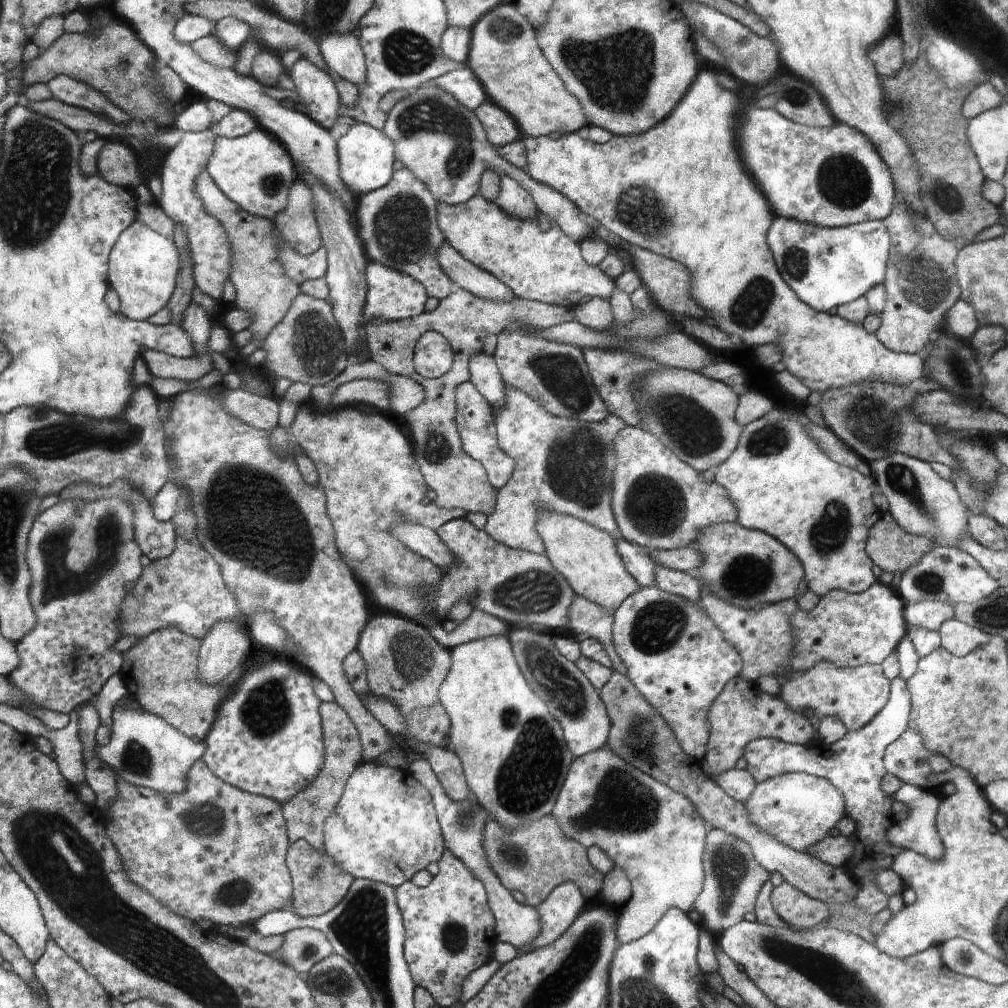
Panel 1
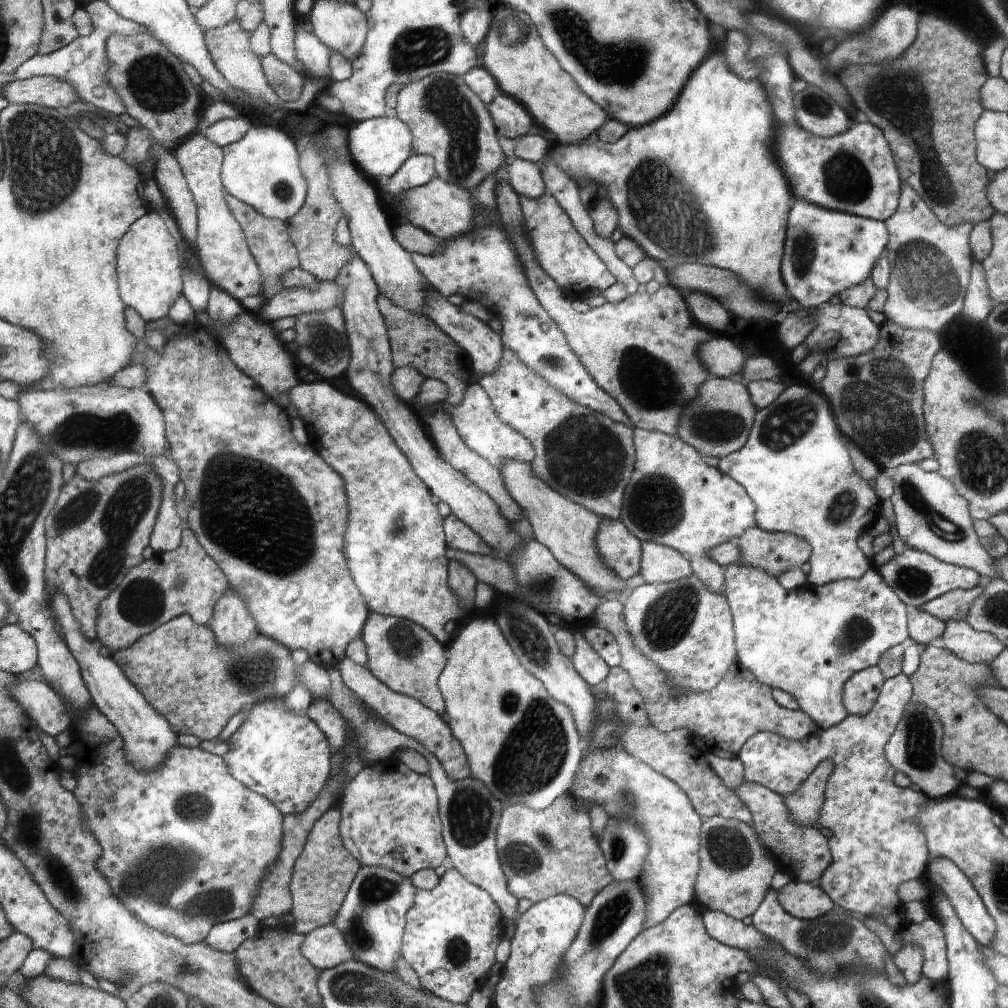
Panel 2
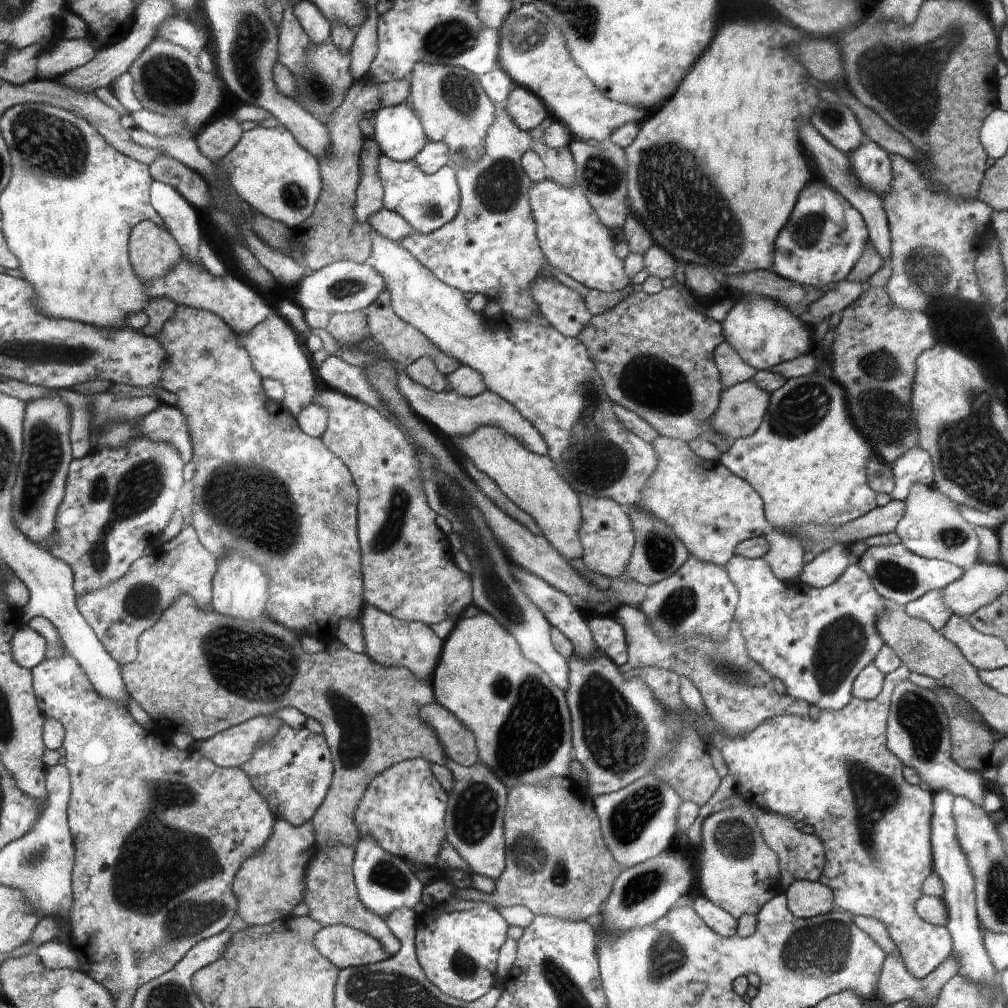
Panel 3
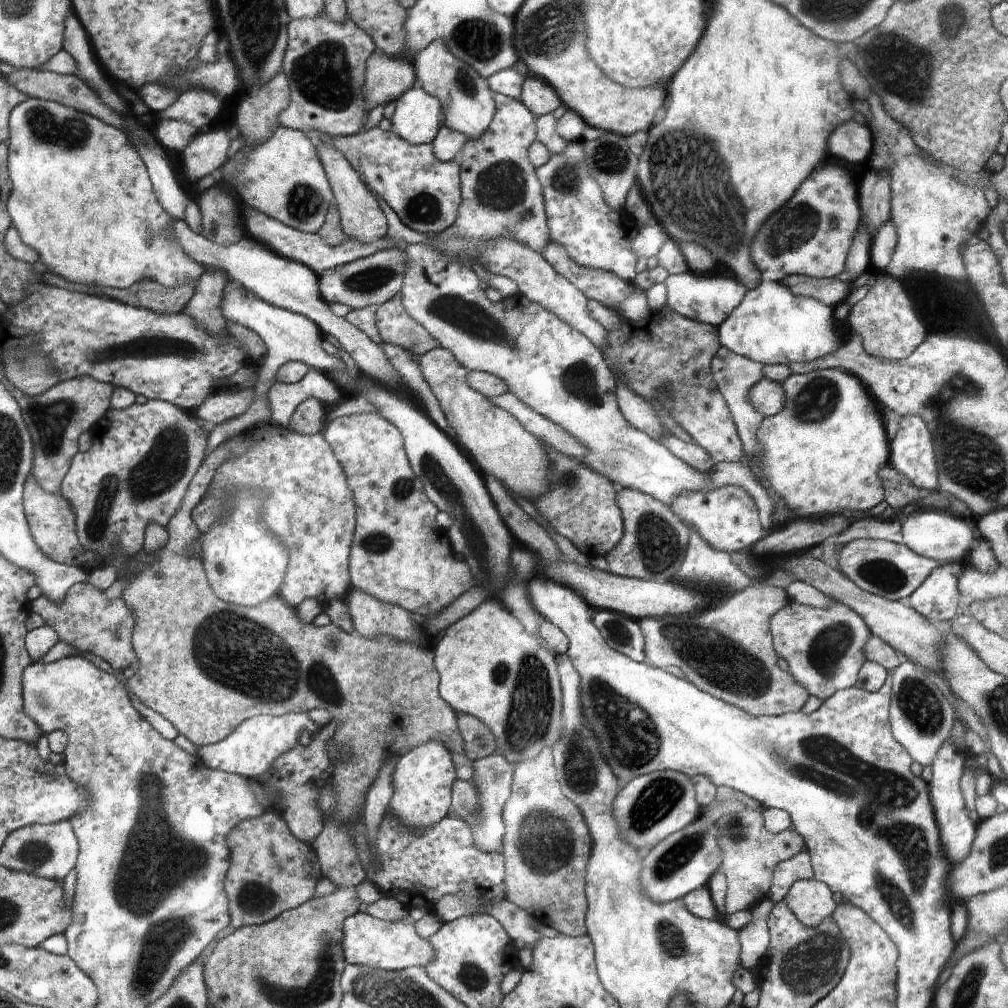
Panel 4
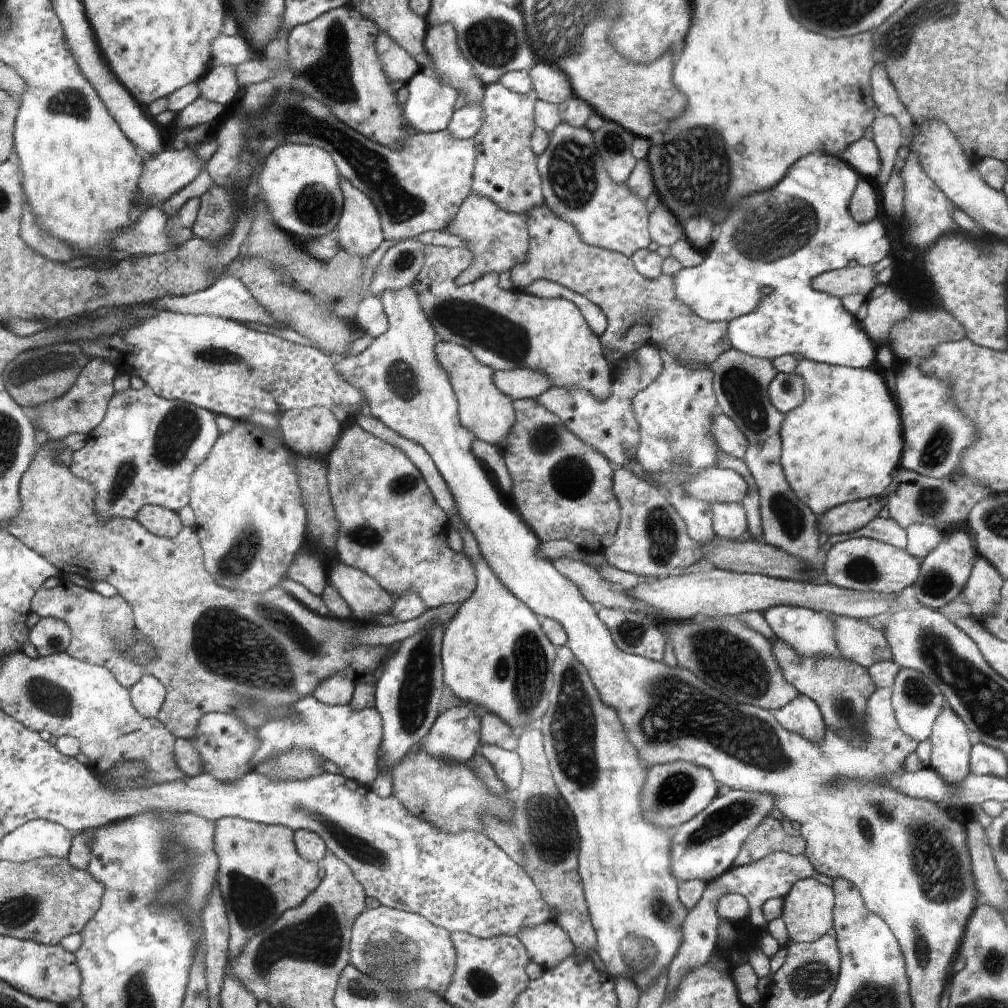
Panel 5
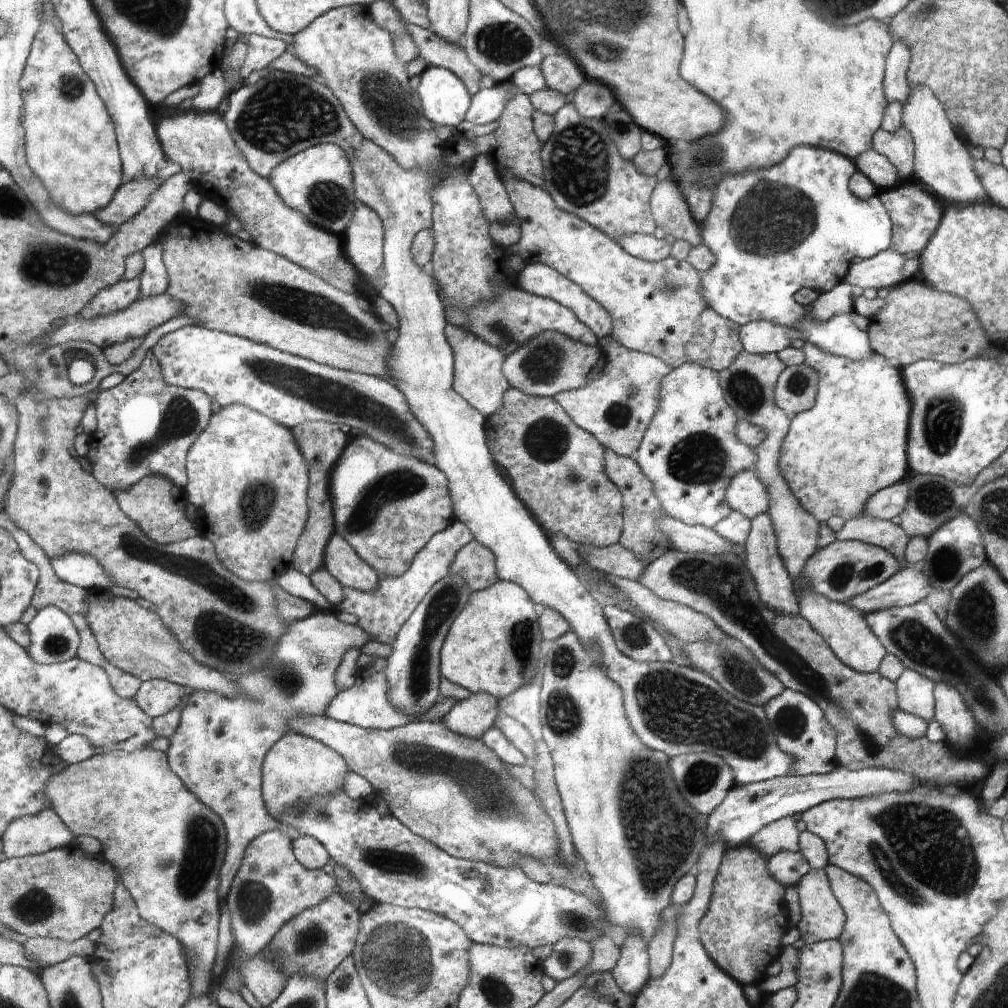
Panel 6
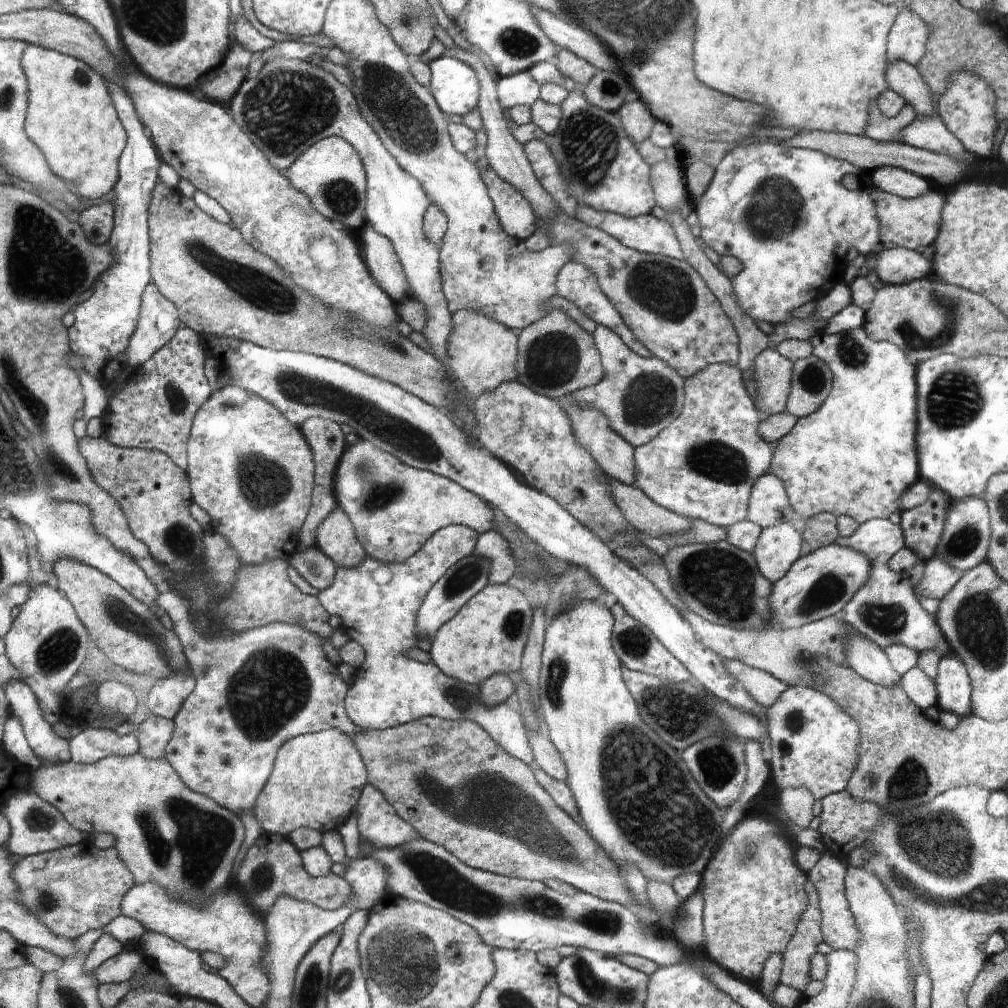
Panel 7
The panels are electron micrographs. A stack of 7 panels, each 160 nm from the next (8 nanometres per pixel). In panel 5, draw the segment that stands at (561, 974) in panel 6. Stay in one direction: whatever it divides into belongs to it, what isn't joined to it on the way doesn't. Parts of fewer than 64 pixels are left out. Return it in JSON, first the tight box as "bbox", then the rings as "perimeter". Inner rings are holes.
{"bbox":[516,922,575,969],"perimeter":[[[556,922],[523,929],[516,937],[523,942],[532,960],[545,969],[556,968],[561,961],[575,954],[573,942]]]}

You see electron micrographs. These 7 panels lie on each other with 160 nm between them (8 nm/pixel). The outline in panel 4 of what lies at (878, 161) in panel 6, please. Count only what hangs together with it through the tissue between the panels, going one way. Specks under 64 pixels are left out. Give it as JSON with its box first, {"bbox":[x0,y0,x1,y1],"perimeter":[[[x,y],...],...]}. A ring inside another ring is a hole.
{"bbox":[832,122,873,164],"perimeter":[[[854,122],[836,126],[832,132],[832,154],[850,162],[860,164],[868,162],[873,152],[873,134],[870,128],[864,128]]]}

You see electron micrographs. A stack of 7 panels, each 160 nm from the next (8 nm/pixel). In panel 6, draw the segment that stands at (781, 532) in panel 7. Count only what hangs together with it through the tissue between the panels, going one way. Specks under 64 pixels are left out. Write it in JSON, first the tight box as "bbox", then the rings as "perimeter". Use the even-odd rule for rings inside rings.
{"bbox":[743,513,799,613],"perimeter":[[[766,513],[756,515],[751,521],[751,532],[743,545],[744,557],[747,567],[755,579],[755,587],[759,589],[760,598],[764,604],[772,610],[781,613],[799,613],[799,602],[793,592],[793,580],[788,572],[787,565],[779,553],[779,541],[777,540],[775,525],[771,517]]]}

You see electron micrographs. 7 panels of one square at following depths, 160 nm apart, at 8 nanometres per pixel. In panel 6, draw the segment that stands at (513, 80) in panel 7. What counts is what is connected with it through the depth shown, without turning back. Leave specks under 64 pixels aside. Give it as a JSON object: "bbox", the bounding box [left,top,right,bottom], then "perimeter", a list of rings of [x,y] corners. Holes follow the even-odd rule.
{"bbox":[466,80,518,124],"perimeter":[[[510,80],[497,83],[491,88],[480,89],[471,98],[471,108],[466,119],[472,124],[490,124],[496,121],[505,109],[505,104],[518,92]]]}

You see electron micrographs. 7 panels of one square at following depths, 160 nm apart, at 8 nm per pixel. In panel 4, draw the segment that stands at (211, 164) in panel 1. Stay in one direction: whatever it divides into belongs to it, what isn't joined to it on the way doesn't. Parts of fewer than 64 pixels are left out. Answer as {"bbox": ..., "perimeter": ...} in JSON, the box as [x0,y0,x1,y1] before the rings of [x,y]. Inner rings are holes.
{"bbox":[224,126,334,233],"perimeter":[[[278,126],[273,135],[255,147],[242,147],[224,166],[224,182],[234,180],[243,204],[260,210],[283,225],[317,233],[334,203],[334,190],[319,157],[315,140],[296,129]]]}

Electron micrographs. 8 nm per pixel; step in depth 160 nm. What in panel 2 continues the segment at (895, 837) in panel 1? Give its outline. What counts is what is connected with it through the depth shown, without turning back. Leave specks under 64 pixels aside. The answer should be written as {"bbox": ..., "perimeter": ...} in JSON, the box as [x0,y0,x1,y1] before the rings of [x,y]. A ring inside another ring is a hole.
{"bbox":[926,858,997,950],"perimeter":[[[931,858],[927,866],[926,877],[946,893],[951,900],[952,906],[957,910],[956,914],[961,918],[962,924],[968,932],[983,946],[990,950],[995,940],[997,926],[990,913],[986,910],[983,900],[970,884],[967,876],[948,858]]]}

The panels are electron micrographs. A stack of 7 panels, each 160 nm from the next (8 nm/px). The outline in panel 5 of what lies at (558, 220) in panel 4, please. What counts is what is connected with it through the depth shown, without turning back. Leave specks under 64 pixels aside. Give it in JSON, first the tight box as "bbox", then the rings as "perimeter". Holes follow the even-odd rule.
{"bbox":[538,120,652,256],"perimeter":[[[562,120],[552,131],[546,150],[538,157],[538,169],[542,174],[543,196],[556,216],[572,223],[580,236],[588,244],[629,256],[644,247],[652,246],[650,233],[650,213],[646,201],[628,188],[626,182],[616,183],[606,170],[603,157],[595,144],[594,132],[586,126],[573,127]]]}

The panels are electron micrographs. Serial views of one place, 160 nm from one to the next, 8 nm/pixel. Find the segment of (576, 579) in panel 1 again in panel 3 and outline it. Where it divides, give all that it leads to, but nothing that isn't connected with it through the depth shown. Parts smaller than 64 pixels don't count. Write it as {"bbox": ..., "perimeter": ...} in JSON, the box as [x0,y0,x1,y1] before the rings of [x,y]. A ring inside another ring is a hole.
{"bbox":[449,425,582,561],"perimeter":[[[481,425],[468,435],[454,435],[449,439],[451,443],[458,444],[458,449],[464,456],[487,473],[506,496],[538,522],[542,536],[546,537],[560,554],[570,561],[582,558],[580,496],[555,468],[555,461],[551,457],[532,453],[503,428],[490,425]]]}

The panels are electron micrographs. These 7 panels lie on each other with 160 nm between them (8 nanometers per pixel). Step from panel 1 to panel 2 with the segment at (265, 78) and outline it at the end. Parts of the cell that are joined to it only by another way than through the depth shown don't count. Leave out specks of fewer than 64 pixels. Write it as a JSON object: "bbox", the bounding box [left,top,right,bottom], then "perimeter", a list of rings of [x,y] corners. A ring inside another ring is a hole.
{"bbox":[261,53,304,102],"perimeter":[[[272,53],[264,55],[261,63],[269,87],[280,99],[294,102],[300,98],[304,78],[299,72]]]}

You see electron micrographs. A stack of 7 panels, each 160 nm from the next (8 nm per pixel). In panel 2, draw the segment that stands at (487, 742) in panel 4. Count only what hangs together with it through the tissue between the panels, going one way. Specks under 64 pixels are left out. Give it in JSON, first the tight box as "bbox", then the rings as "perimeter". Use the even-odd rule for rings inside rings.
{"bbox":[338,654,471,780],"perimeter":[[[346,654],[338,667],[342,672],[344,684],[359,697],[359,700],[368,709],[372,710],[384,723],[392,726],[394,730],[408,735],[415,741],[420,742],[421,745],[424,745],[438,758],[449,777],[460,780],[470,776],[471,770],[466,753],[460,741],[452,734],[444,716],[439,715],[435,710],[421,703],[416,697],[394,692],[381,680],[378,680],[367,667],[360,666]]]}

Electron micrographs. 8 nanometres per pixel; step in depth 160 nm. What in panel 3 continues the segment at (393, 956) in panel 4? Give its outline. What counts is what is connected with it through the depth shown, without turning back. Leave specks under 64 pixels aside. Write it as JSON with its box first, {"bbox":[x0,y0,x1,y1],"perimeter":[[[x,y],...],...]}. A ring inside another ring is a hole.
{"bbox":[315,924,392,969],"perimeter":[[[343,924],[322,927],[315,945],[339,969],[371,965],[392,956],[371,933]]]}

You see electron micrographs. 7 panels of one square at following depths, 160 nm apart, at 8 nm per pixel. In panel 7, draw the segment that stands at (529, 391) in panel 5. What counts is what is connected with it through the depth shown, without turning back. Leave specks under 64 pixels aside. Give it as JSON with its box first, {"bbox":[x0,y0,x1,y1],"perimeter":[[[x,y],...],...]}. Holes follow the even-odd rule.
{"bbox":[517,308,604,400],"perimeter":[[[559,308],[518,333],[517,380],[537,393],[559,400],[565,394],[595,385],[604,378],[604,369],[593,333],[586,332]]]}

